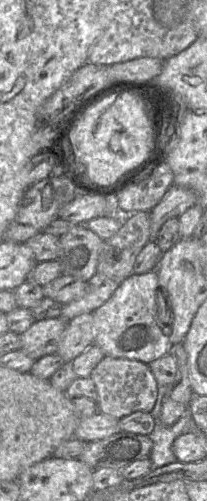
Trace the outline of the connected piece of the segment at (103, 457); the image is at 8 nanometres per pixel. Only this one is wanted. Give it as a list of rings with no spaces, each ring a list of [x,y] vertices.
[[[119,431],[105,439],[87,443],[78,459],[92,469],[123,470],[132,462],[149,457],[152,447],[150,435]]]

